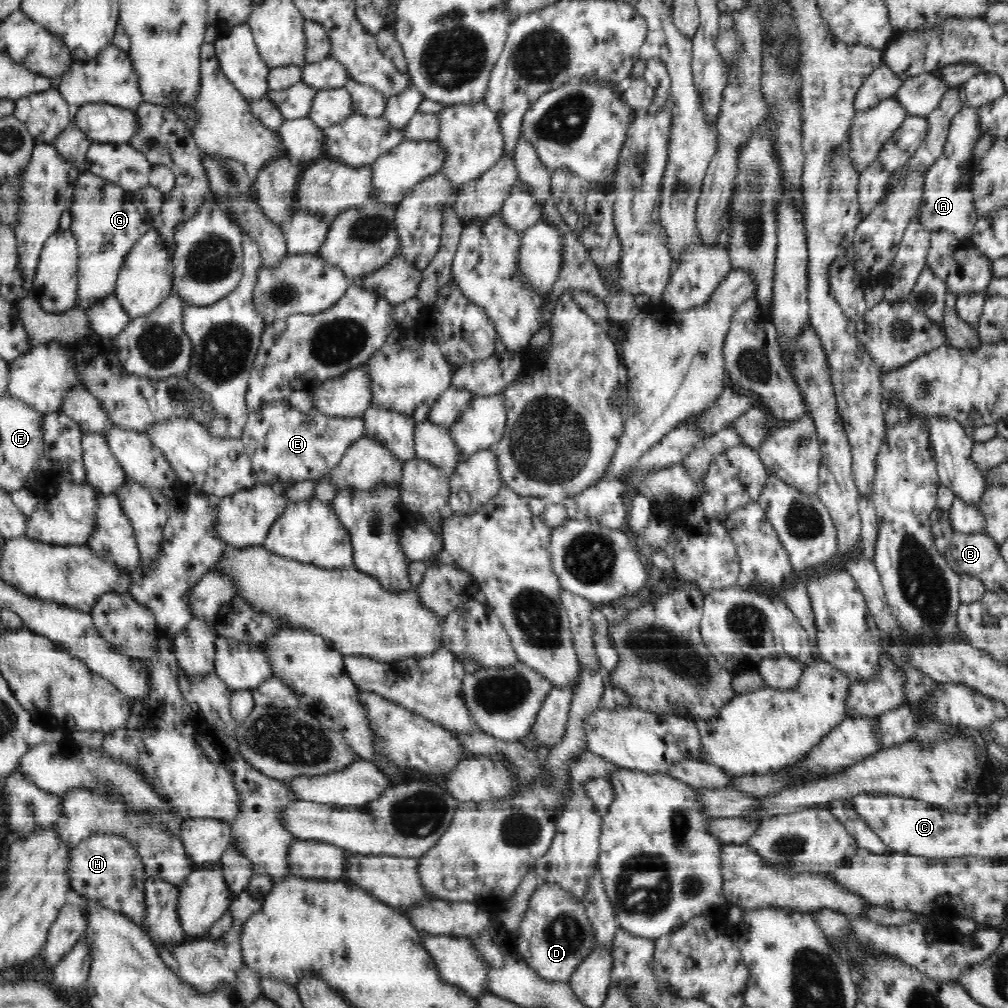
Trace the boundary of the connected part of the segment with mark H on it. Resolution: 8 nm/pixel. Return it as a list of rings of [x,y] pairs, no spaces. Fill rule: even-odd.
[[[94,836],[70,850],[69,884],[76,897],[95,899],[102,906],[142,924],[145,915],[145,876],[136,849],[116,836]]]

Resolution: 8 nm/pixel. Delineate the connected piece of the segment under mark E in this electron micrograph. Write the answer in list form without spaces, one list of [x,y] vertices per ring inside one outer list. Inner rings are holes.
[[[276,401],[264,404],[262,409],[248,414],[241,439],[251,458],[257,484],[293,486],[302,481],[322,479],[341,461],[348,447],[365,436],[364,431],[362,416],[334,418],[315,408],[307,413],[300,412],[300,408],[288,401]]]

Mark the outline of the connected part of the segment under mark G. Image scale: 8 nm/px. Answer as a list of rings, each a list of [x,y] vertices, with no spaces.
[[[87,170],[77,176],[72,204],[70,232],[76,238],[79,254],[76,307],[85,309],[105,295],[114,294],[116,279],[128,251],[152,228],[141,192],[124,190]]]

